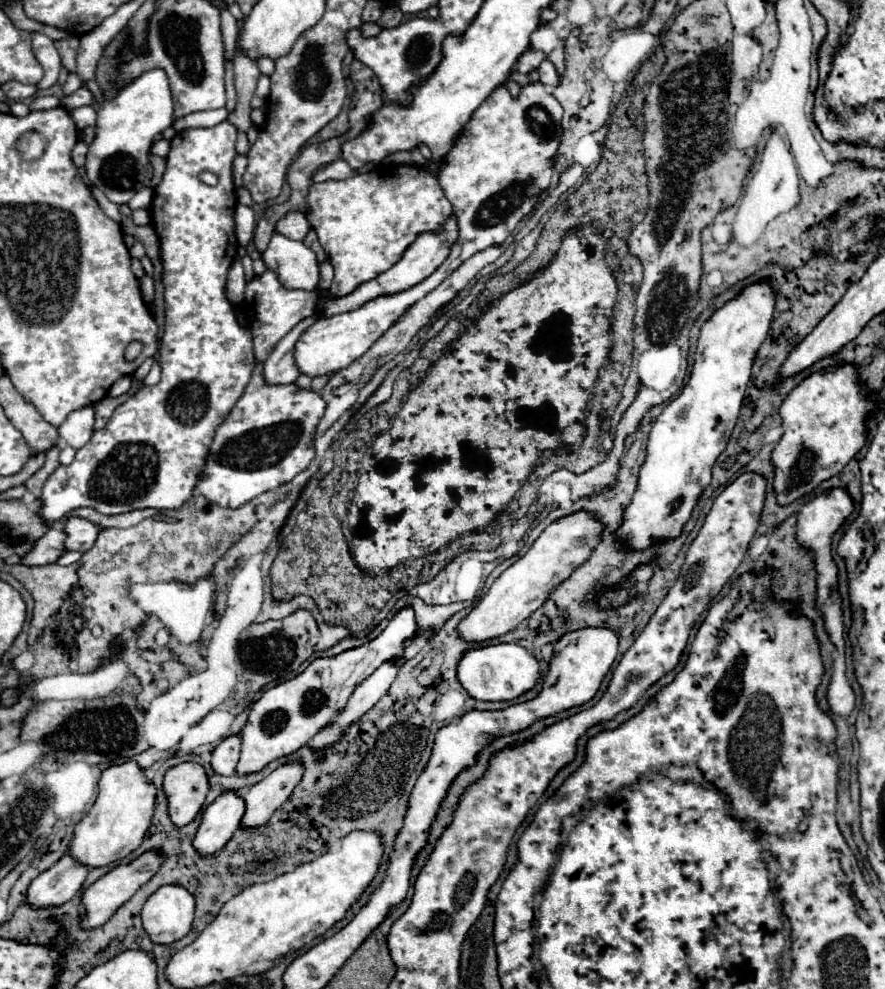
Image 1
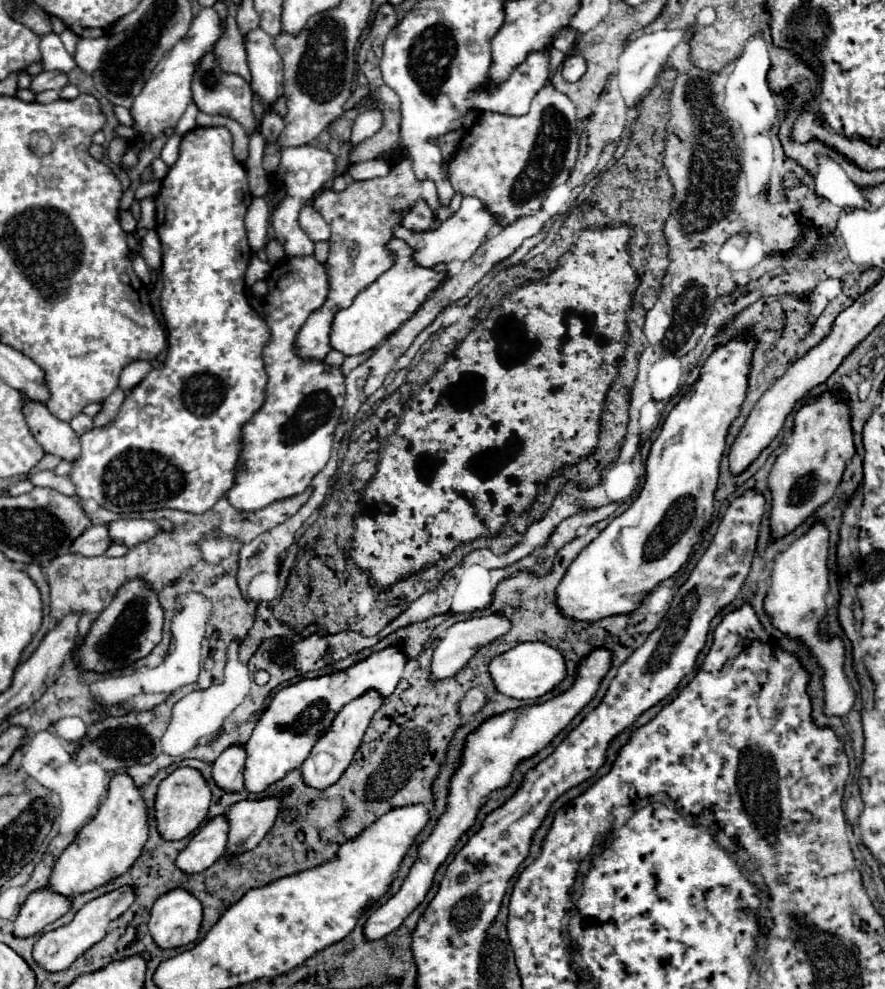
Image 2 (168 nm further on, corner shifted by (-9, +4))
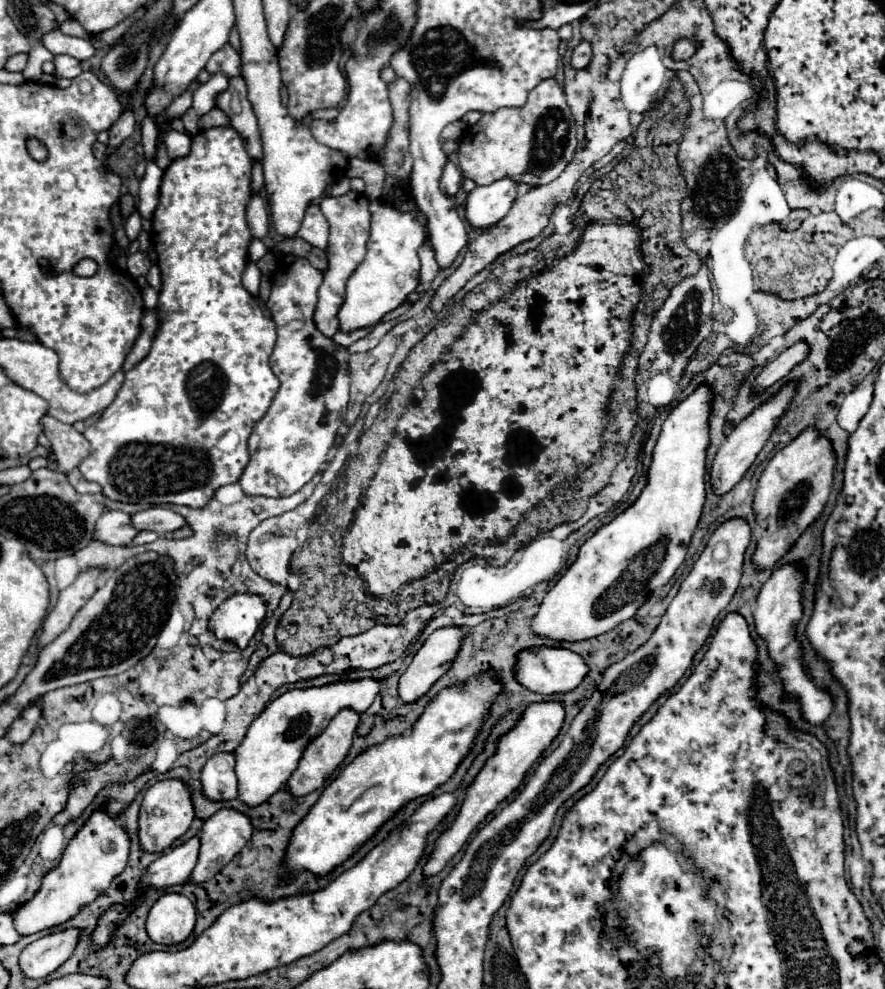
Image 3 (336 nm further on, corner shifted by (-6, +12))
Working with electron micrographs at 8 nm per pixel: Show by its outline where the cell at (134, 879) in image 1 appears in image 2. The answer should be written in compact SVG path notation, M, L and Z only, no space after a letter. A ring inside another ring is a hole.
M122 886L118 890L106 892L94 900L86 902L76 912L76 916L70 924L58 928L54 932L46 932L38 938L38 942L34 944L34 960L50 972L60 972L60 970L68 968L76 960L76 956L84 954L84 950L88 950L92 944L100 942L106 936L110 922L114 922L118 916L122 916L130 908L132 902L134 902L134 888L132 886Z

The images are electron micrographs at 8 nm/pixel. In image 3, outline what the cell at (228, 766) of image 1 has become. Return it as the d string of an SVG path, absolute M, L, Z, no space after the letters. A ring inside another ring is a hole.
M229 752L213 754L201 770L203 794L207 800L233 800L237 798L235 756Z

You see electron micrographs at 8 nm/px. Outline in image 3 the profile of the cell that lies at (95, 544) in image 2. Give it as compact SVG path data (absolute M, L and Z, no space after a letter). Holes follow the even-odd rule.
M105 512L101 520L97 520L97 540L113 546L129 544L139 530L131 524L131 514L127 512Z

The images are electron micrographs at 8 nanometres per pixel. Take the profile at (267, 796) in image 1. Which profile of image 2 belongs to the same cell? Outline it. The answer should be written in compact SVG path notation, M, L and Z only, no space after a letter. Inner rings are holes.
M266 796L258 800L240 800L228 812L228 852L252 850L272 828L280 812L282 796Z

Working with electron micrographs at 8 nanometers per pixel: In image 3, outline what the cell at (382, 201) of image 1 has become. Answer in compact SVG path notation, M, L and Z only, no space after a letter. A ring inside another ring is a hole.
M349 192L339 198L323 196L319 208L331 226L331 236L329 236L329 246L325 250L327 260L329 260L329 268L323 274L325 278L319 288L319 304L317 304L315 320L317 320L317 328L321 328L321 332L325 332L325 336L331 338L339 330L337 312L345 300L345 284L347 284L349 276L355 272L355 268L365 258L365 242L369 238L371 214L369 214L369 200L359 192Z

